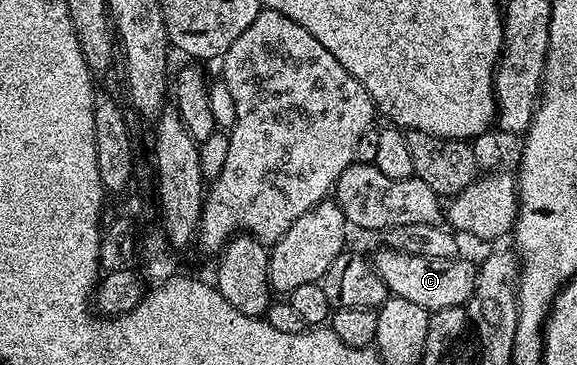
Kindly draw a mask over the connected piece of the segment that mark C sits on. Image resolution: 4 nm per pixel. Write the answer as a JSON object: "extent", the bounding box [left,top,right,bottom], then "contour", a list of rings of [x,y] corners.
{"extent":[373,246,477,313],"contour":[[[386,246],[380,249],[375,260],[373,259],[373,267],[392,296],[409,298],[409,302],[417,302],[417,306],[432,313],[445,306],[466,305],[467,299],[473,294],[477,268],[474,263],[463,260],[464,258],[446,260],[405,254]]]}

